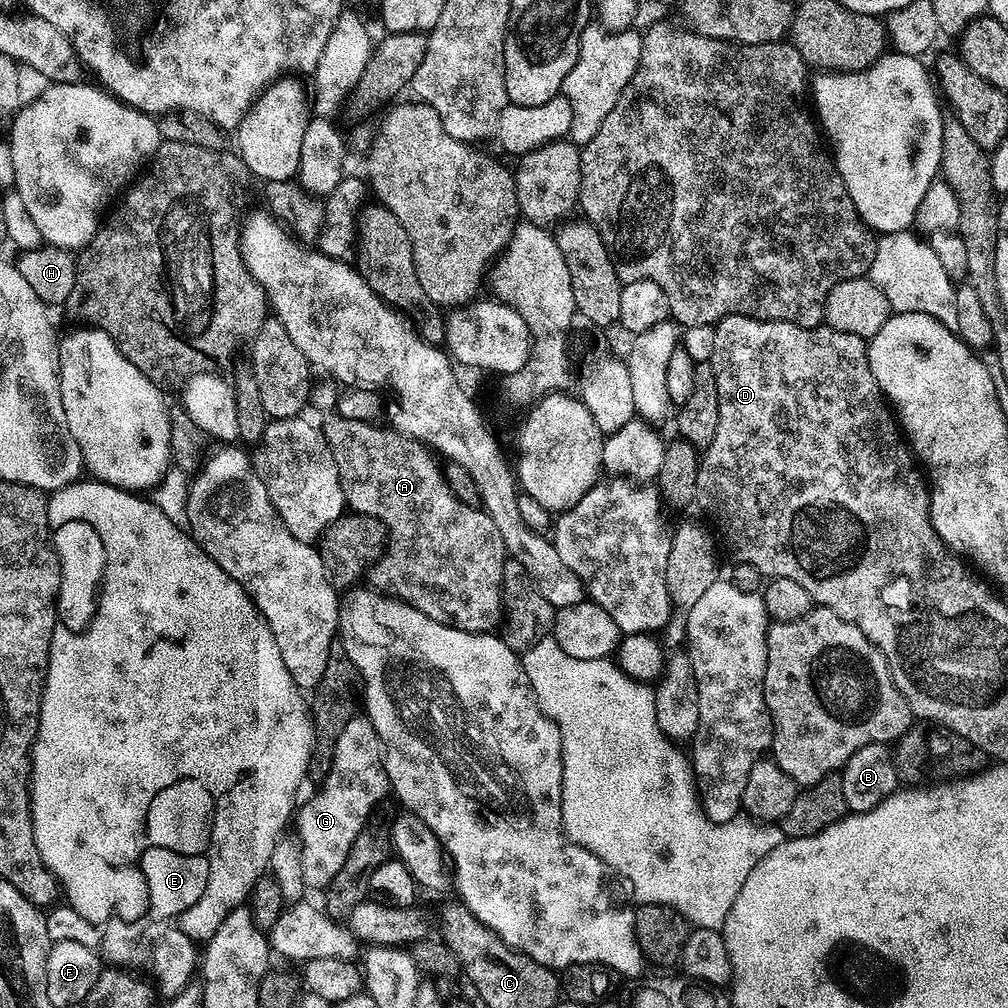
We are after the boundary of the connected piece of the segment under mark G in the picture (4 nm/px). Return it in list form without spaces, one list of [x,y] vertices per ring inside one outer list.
[[[363,715],[353,716],[350,722],[346,722],[342,734],[338,734],[332,765],[326,778],[319,781],[317,788],[320,789],[304,805],[299,805],[294,816],[294,828],[296,824],[296,832],[300,835],[298,845],[301,852],[302,878],[309,889],[324,890],[334,878],[334,874],[342,870],[346,854],[350,854],[350,846],[354,846],[354,842],[365,831],[364,823],[367,822],[368,815],[375,810],[376,803],[390,792],[388,775],[384,769],[384,745],[380,743],[374,726]]]

